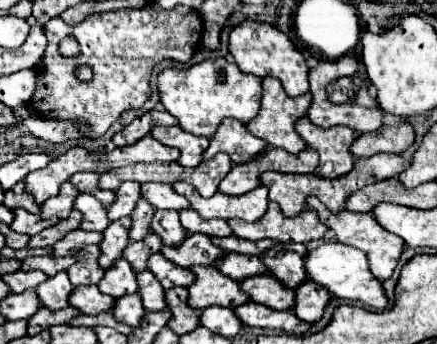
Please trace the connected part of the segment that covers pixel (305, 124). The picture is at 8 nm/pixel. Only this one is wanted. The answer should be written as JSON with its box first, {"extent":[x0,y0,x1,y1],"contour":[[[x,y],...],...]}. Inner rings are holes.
{"extent":[297,116,357,178],"contour":[[[307,116],[297,122],[297,132],[309,142],[311,148],[319,152],[319,166],[315,170],[321,178],[339,178],[353,170],[355,156],[351,154],[351,144],[357,138],[357,132],[347,126],[321,128],[315,126]]]}

